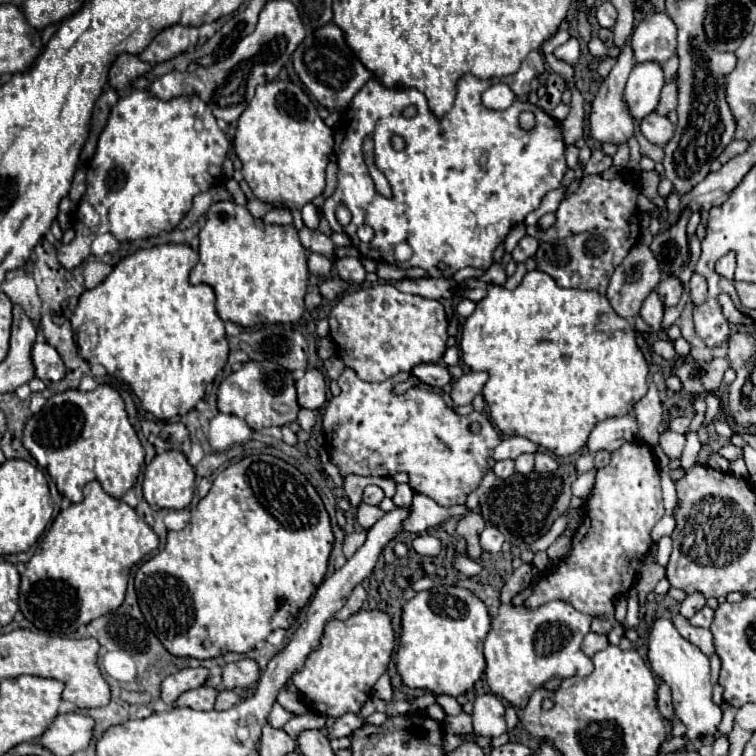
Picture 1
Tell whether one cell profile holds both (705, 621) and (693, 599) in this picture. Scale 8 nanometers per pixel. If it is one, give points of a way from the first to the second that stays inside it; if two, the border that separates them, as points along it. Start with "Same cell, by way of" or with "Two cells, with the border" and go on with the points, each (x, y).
Two cells, with the border (689, 619), (692, 618), (692, 616), (694, 616), (694, 614), (696, 614), (698, 610), (701, 610), (702, 608), (704, 608), (704, 606), (707, 606)

